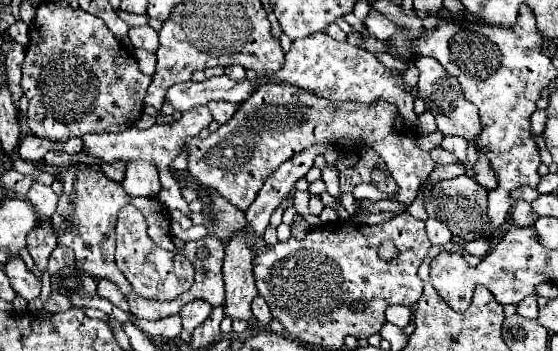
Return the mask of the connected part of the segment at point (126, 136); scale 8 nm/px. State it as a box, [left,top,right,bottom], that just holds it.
[83,106,213,216]

